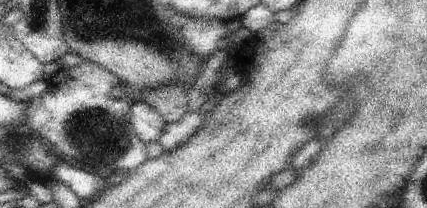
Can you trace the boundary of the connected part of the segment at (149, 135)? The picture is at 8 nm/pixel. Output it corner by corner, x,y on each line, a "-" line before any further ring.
142,100
136,102
130,109
130,122
142,142
156,142
164,134
167,122
162,114

